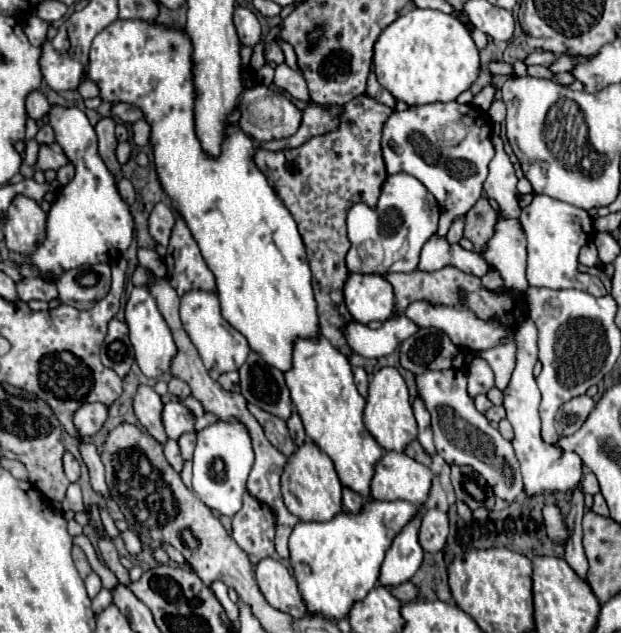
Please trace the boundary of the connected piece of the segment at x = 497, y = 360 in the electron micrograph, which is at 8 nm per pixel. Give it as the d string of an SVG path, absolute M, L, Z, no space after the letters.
M508 342L504 346L492 348L482 352L482 356L486 358L486 362L492 366L494 374L496 374L496 388L504 390L510 382L510 374L514 370L514 354L516 354L516 342Z

